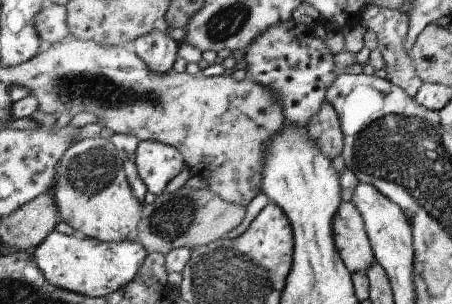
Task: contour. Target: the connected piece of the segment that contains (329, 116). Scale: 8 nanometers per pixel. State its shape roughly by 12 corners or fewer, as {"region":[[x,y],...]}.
{"region":[[325,102],[308,122],[308,136],[331,160],[344,136],[333,105]]}

